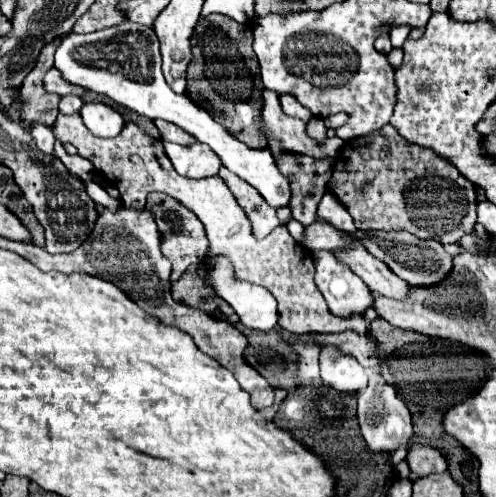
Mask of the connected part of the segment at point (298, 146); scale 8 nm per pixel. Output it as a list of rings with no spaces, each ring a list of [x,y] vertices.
[[[264,89],[262,95],[264,95],[262,131],[268,139],[268,147],[272,149],[272,153],[296,151],[296,153],[304,153],[304,155],[310,155],[316,159],[338,155],[340,147],[344,145],[344,141],[340,137],[326,139],[322,145],[318,145],[314,139],[310,139],[306,135],[306,123],[282,113],[276,93]]]

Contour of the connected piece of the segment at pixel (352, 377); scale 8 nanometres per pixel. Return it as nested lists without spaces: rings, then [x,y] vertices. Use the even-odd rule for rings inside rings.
[[[322,347],[320,377],[330,389],[338,391],[340,395],[360,393],[368,385],[368,377],[362,365],[354,357],[340,353],[336,347]]]

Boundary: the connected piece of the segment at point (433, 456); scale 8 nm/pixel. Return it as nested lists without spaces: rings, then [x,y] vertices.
[[[412,443],[408,449],[408,467],[412,473],[416,473],[418,477],[426,477],[432,473],[444,473],[448,463],[446,459],[440,455],[438,449],[430,447],[430,445],[416,445]]]

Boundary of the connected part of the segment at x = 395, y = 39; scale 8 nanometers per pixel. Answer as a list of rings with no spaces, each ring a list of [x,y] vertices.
[[[408,25],[394,27],[394,29],[390,31],[390,41],[392,41],[392,47],[402,47],[402,45],[404,45],[404,41],[406,41],[406,37],[408,37],[408,33],[410,33],[410,27],[408,27]]]

